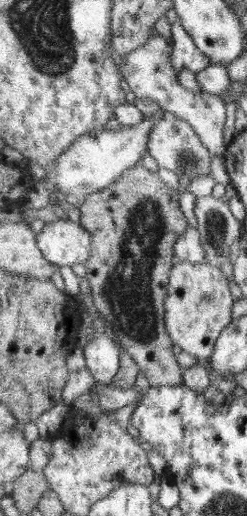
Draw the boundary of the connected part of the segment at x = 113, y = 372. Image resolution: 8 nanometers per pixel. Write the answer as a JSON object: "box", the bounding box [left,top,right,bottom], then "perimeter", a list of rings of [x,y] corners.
{"box":[83,333,123,383],"perimeter":[[[94,333],[90,343],[83,348],[85,367],[92,372],[98,383],[114,382],[120,371],[120,353],[123,348],[114,337]]]}

